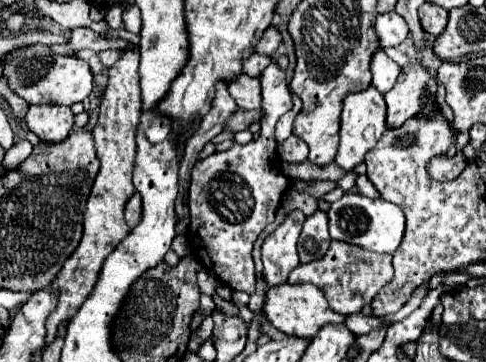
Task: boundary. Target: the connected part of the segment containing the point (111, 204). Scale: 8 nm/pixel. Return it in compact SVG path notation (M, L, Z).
M131 45L129 49L121 49L119 61L109 69L109 81L107 89L103 93L101 105L99 105L99 119L93 127L93 141L97 149L97 159L101 161L101 169L95 177L87 209L85 209L85 229L83 239L75 253L65 261L63 269L59 271L59 277L55 279L53 289L59 291L59 305L47 319L47 343L51 343L57 335L57 325L63 319L71 319L79 305L87 299L91 289L95 287L99 269L109 253L115 251L115 247L127 237L131 229L127 229L127 223L123 219L125 203L135 193L133 185L133 167L135 167L135 133L137 125L143 113L143 101L141 101L141 87L139 87L139 47Z

